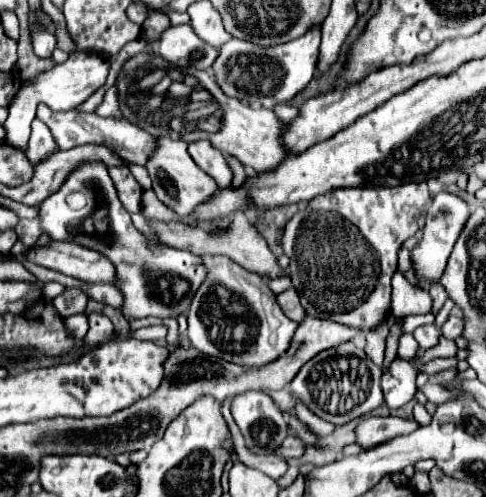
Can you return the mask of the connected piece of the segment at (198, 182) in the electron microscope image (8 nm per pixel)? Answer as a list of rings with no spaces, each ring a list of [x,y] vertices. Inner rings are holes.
[[[159,138],[159,146],[157,146],[155,154],[149,158],[147,170],[153,180],[153,190],[155,190],[157,198],[167,208],[171,208],[181,220],[193,218],[195,208],[205,204],[211,196],[215,196],[219,192],[217,182],[209,174],[203,174],[203,170],[199,170],[199,166],[195,166],[195,162],[189,158],[187,142],[183,142],[183,140],[175,142],[171,138]]]

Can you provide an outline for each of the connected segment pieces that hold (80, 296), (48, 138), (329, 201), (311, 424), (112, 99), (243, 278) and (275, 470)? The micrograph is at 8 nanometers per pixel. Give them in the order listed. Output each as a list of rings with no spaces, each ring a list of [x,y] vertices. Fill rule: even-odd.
[[[67,286],[63,294],[59,294],[57,298],[53,298],[53,306],[59,310],[59,314],[63,318],[67,316],[73,316],[73,314],[79,314],[79,312],[85,312],[85,306],[87,306],[87,300],[89,300],[89,294],[77,286]]]
[[[35,122],[35,128],[29,138],[29,150],[27,150],[27,158],[31,160],[31,164],[37,166],[43,158],[51,156],[55,150],[57,148],[55,148],[49,128],[43,122]]]
[[[411,182],[395,188],[331,190],[301,204],[299,212],[285,226],[283,250],[291,258],[289,272],[293,286],[299,292],[307,314],[363,330],[371,330],[383,322],[391,306],[391,276],[397,270],[397,252],[401,244],[419,230],[419,218],[423,216],[423,206],[427,206],[429,198],[427,182]]]
[[[299,399],[297,400],[294,412],[299,420],[301,420],[311,432],[318,437],[328,436],[334,430],[334,426],[331,423],[316,416]]]
[[[111,86],[105,90],[105,96],[103,96],[103,102],[99,104],[99,116],[105,116],[105,118],[121,118],[119,114],[119,98],[117,98],[117,86]]]
[[[201,254],[201,260],[207,268],[207,278],[193,296],[187,314],[187,336],[191,344],[205,354],[241,366],[261,368],[275,362],[275,358],[279,358],[291,344],[297,324],[283,316],[275,294],[261,276],[241,268],[237,262],[221,254]]]
[[[226,399],[222,403],[222,414],[229,425],[233,442],[235,442],[235,448],[237,448],[239,460],[241,460],[245,466],[249,466],[249,468],[261,470],[263,474],[271,476],[273,480],[281,478],[281,476],[287,472],[287,462],[285,462],[283,458],[277,458],[277,456],[271,456],[271,458],[259,458],[259,454],[253,456],[251,450],[247,450],[247,446],[245,446],[245,442],[243,442],[243,436],[231,415],[230,406],[231,399]]]

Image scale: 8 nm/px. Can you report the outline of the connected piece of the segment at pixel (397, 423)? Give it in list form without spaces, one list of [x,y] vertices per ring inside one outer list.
[[[371,416],[357,426],[357,444],[361,444],[363,448],[373,448],[391,438],[411,434],[413,430],[417,430],[417,422],[413,420],[403,420],[397,416],[387,416],[387,418]]]

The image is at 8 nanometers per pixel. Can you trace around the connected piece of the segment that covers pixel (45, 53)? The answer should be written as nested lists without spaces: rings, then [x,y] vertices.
[[[35,24],[31,28],[31,44],[33,44],[33,52],[39,58],[51,58],[53,50],[57,46],[57,40],[55,40],[51,28],[43,28],[43,26]]]

